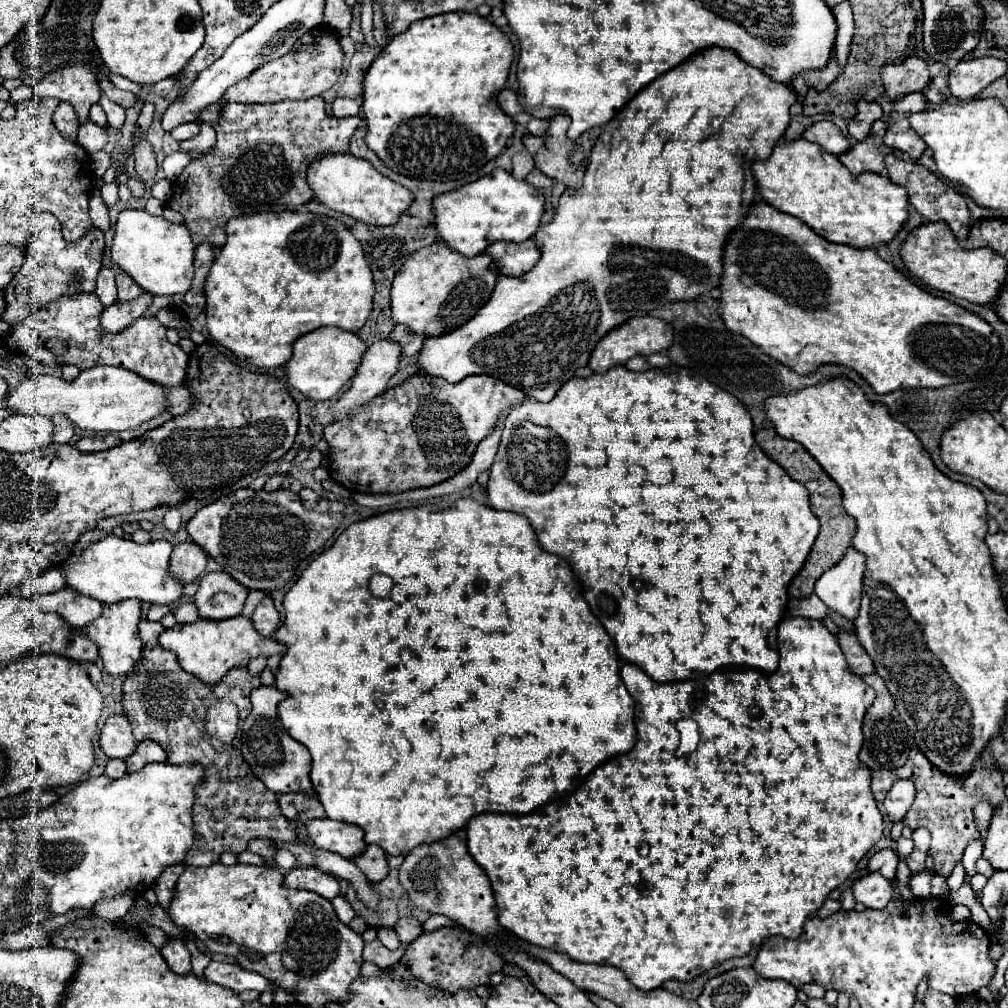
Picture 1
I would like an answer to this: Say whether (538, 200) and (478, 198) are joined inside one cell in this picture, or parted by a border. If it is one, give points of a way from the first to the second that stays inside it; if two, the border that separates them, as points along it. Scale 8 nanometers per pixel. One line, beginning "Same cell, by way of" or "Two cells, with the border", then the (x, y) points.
Same cell, by way of (509, 216), (488, 213)

